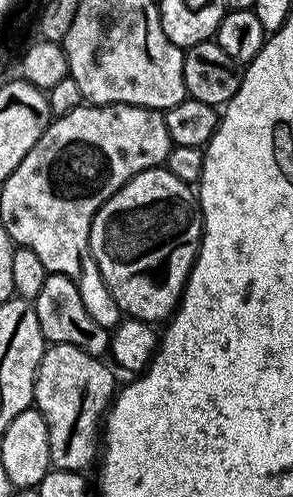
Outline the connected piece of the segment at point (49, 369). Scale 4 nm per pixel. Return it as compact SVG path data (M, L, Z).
M61 343L51 344L40 359L32 398L35 410L44 414L53 468L80 471L95 455L97 458L97 444L96 447L92 443L86 444L85 447L80 446L83 445L84 439L101 438L106 404L114 395L114 387L107 383L113 368L103 367L100 362L97 356L78 349L78 345Z

